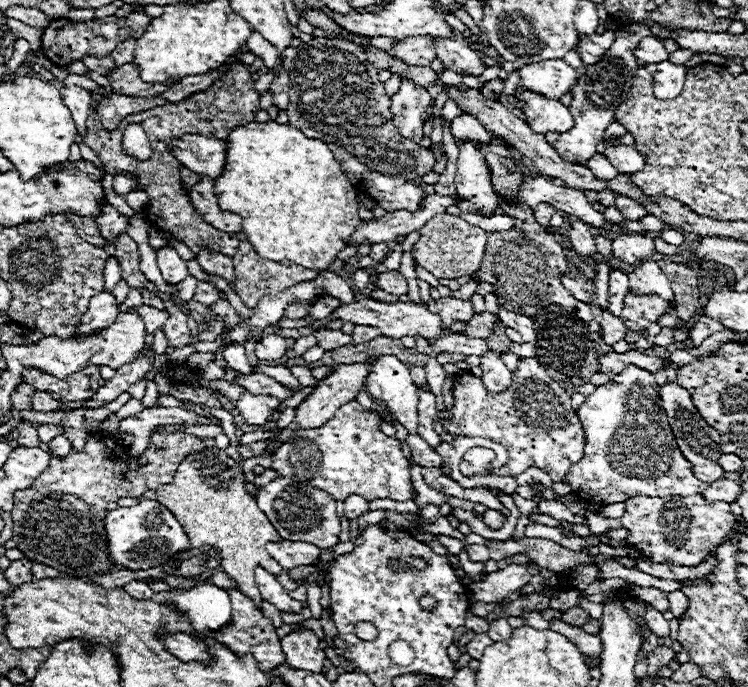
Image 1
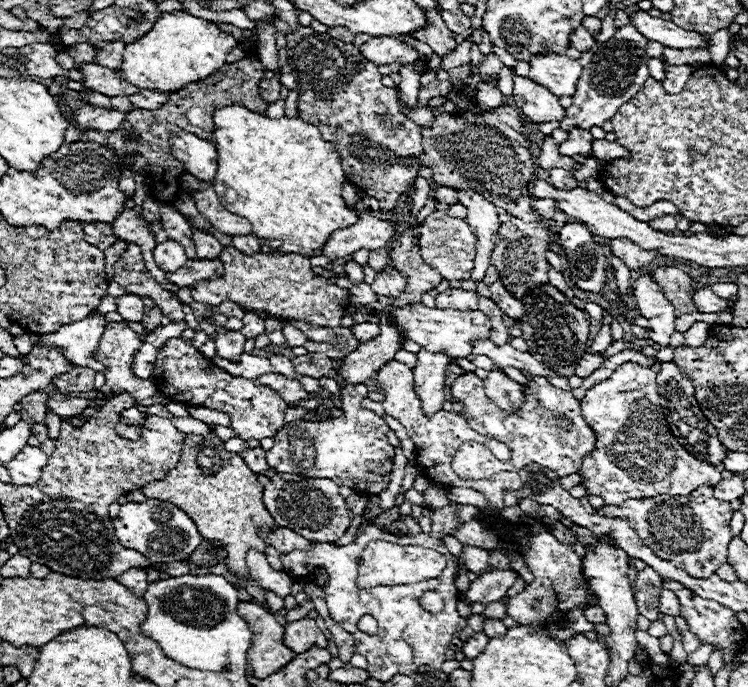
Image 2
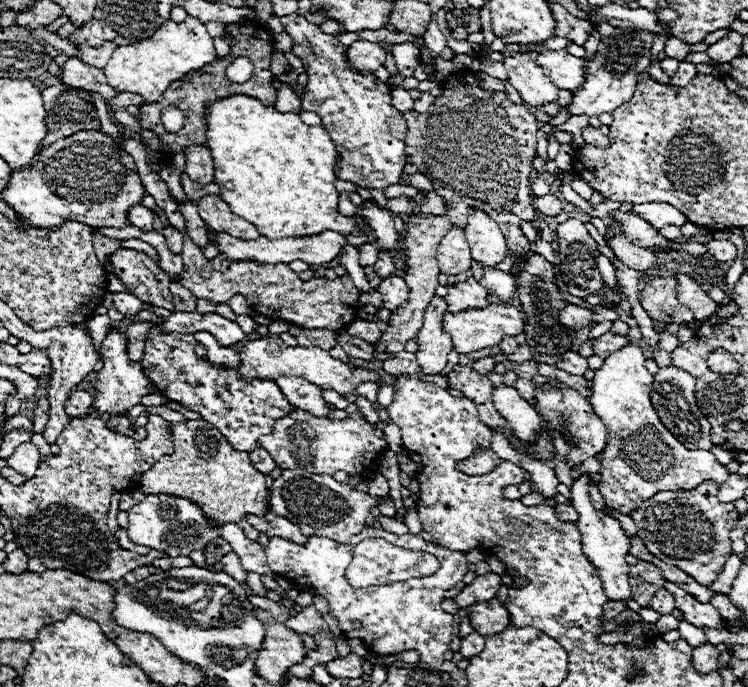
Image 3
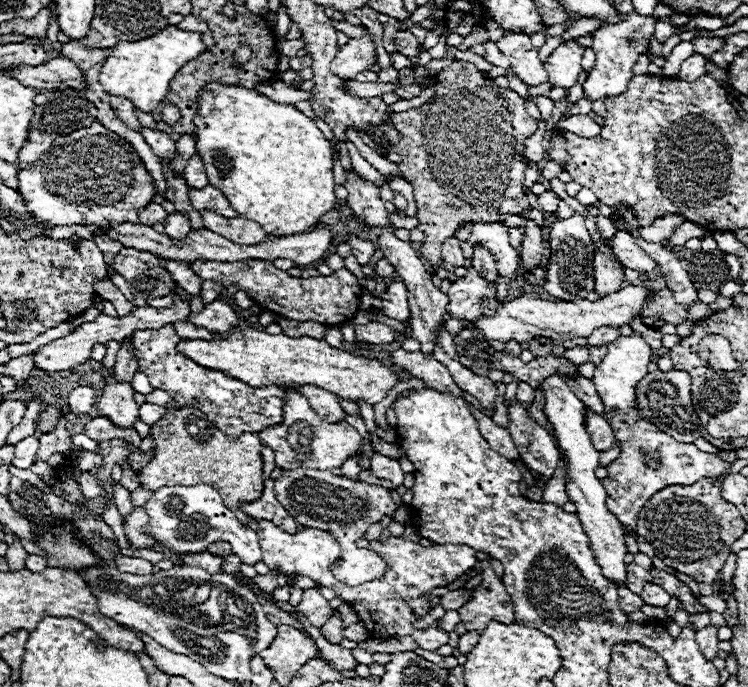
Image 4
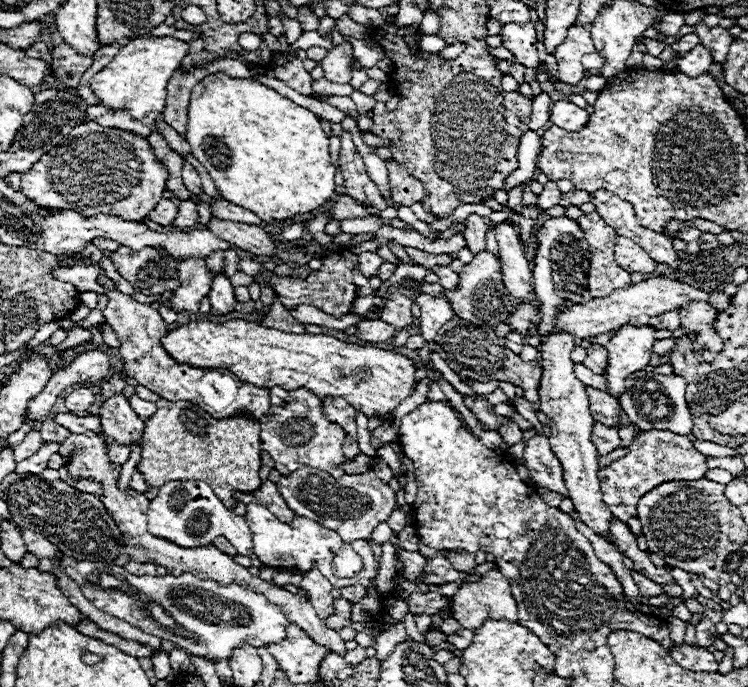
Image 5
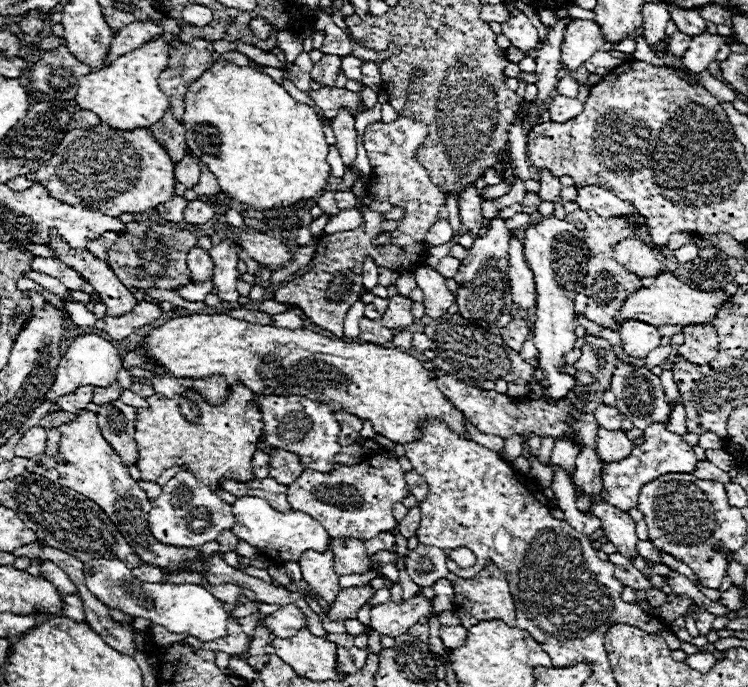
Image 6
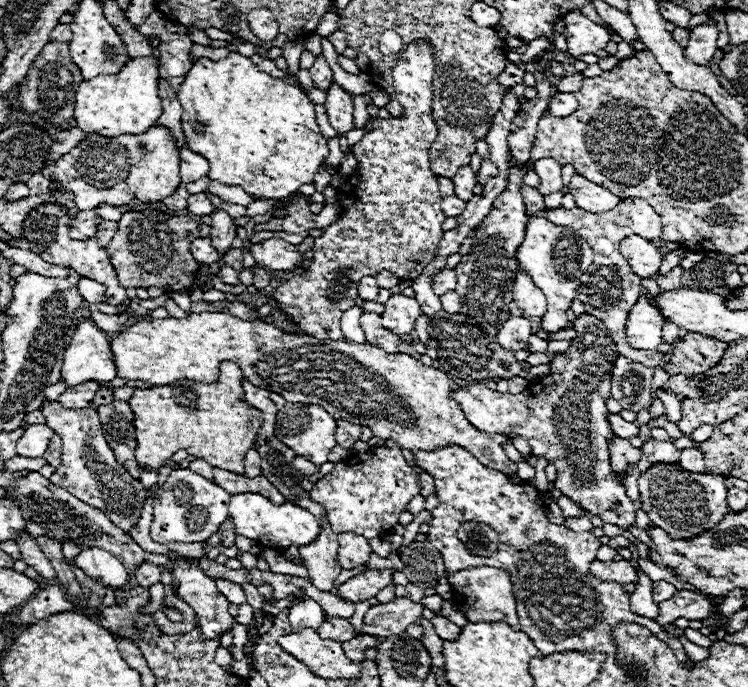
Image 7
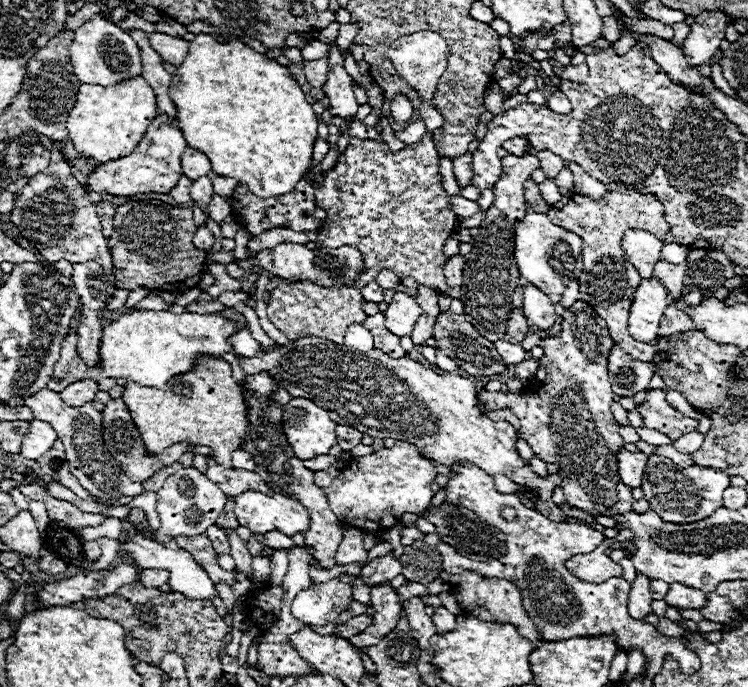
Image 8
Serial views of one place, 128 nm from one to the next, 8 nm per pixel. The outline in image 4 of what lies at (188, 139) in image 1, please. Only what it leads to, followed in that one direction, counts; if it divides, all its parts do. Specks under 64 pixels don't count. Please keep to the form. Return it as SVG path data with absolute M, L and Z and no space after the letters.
M194 154L186 168L184 168L184 180L190 188L196 188L196 190L202 190L208 186L208 176L206 176L206 168L202 164L202 158L198 158L198 154Z

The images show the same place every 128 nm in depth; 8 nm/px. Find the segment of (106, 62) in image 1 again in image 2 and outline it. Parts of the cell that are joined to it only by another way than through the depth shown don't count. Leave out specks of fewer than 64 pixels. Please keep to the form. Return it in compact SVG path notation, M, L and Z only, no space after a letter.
M76 44L76 46L66 48L66 52L74 58L74 62L76 62L76 64L94 62L94 54L96 54L94 46L90 46L90 44Z

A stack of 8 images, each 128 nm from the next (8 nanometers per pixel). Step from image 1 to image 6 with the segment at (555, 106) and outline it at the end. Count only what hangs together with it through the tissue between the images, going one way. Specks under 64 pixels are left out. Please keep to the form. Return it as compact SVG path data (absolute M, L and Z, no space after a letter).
M504 4L510 10L510 20L502 24L502 34L510 38L512 46L520 48L522 52L530 52L536 48L538 32L534 24L528 20L528 16L514 8L514 4Z

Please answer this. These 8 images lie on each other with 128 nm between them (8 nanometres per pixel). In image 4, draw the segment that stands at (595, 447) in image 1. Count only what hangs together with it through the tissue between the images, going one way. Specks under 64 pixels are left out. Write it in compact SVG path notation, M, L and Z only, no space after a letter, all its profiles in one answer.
M634 332L632 336L620 336L618 340L606 346L608 346L608 354L594 372L594 384L596 384L596 392L600 392L600 398L606 404L604 418L612 424L616 432L616 440L626 444L622 444L620 456L606 466L608 476L602 478L600 482L604 484L604 490L608 494L606 498L608 510L616 514L616 518L622 522L622 526L626 528L624 532L634 532L640 508L660 488L672 484L694 484L700 478L716 478L730 464L722 462L714 454L698 450L694 444L684 444L674 440L672 436L660 432L656 426L640 418L636 408L634 388L648 374L646 368L652 362L650 344L640 334Z

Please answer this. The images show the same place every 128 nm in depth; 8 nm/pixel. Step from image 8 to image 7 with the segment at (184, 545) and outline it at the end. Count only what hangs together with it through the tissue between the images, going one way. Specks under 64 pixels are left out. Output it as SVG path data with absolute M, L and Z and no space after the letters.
M218 580L218 590L232 602L232 604L236 604L236 606L240 606L240 604L244 604L246 602L246 596L244 596L244 592L242 592L242 588L238 586L238 584L234 584L234 582L230 582L230 580Z

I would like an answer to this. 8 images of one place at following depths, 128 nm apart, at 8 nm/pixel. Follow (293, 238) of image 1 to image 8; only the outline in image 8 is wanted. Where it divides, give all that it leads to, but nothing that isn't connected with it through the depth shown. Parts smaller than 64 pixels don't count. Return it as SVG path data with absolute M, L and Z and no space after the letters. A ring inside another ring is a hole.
M196 34L188 44L188 56L172 72L168 96L176 104L178 128L184 132L188 146L200 148L200 152L210 158L212 172L236 178L258 196L266 198L290 192L312 164L312 148L318 138L318 116L306 102L302 88L286 66L268 60L240 40L218 42L212 34ZM370 282L368 286L362 288L364 300L366 300L366 302L376 302L376 304L380 304L380 302L384 300L384 294L382 294L382 292L384 292L384 290L382 290L376 282Z

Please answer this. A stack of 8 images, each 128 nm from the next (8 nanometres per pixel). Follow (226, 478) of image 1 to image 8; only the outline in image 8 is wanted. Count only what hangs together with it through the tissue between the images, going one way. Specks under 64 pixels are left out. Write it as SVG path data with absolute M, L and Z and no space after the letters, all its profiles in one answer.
M198 356L190 372L176 374L168 380L166 390L126 382L122 400L132 414L144 446L152 454L160 454L164 448L188 440L210 446L212 458L226 468L232 468L230 454L240 448L242 436L246 436L248 430L244 398L240 386L232 378L232 368L226 360L214 356Z

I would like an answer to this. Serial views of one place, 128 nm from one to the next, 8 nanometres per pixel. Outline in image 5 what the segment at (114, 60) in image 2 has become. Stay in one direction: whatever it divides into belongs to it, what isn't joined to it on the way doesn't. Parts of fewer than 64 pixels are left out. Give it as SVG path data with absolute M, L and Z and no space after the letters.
M60 44L50 52L50 68L52 68L52 78L56 84L68 90L76 90L82 74L90 68L92 58L82 56L76 50L72 50L68 44Z

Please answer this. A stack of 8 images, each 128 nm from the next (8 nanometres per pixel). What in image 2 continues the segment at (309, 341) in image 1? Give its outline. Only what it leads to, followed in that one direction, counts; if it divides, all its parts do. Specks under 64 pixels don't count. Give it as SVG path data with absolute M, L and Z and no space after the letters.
M284 322L284 326L282 326L282 332L284 332L284 336L286 336L286 342L290 344L290 346L302 346L304 342L306 342L306 336L304 336L304 332L302 330L298 330L294 324L290 324L290 322Z

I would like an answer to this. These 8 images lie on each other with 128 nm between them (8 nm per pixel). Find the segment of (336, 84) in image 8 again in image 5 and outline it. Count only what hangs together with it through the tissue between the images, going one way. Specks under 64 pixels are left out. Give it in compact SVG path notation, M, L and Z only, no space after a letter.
M342 132L340 134L342 140L342 148L340 148L340 168L344 174L344 188L346 192L356 198L360 204L364 204L366 200L370 200L376 208L384 210L386 200L380 196L378 188L374 186L374 182L370 180L364 160L358 154L354 142L352 142L352 134L350 132Z

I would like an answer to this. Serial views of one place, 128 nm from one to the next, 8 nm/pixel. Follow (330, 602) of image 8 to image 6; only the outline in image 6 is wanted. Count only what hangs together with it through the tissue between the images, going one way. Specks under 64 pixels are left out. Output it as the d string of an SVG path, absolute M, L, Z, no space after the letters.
M292 604L282 606L280 610L264 616L264 622L266 622L266 628L272 634L276 634L278 638L290 638L298 630L306 628L306 616L302 614L300 608L296 608Z

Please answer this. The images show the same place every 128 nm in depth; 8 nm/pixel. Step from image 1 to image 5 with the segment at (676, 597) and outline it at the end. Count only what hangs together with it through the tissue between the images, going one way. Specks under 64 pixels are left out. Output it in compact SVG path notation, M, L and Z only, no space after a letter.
M632 570L632 578L636 580L636 584L638 584L638 588L640 588L640 594L642 594L642 596L660 596L660 594L662 594L660 584L656 584L656 582L648 580L648 578L646 578L646 576L642 576L640 572Z

